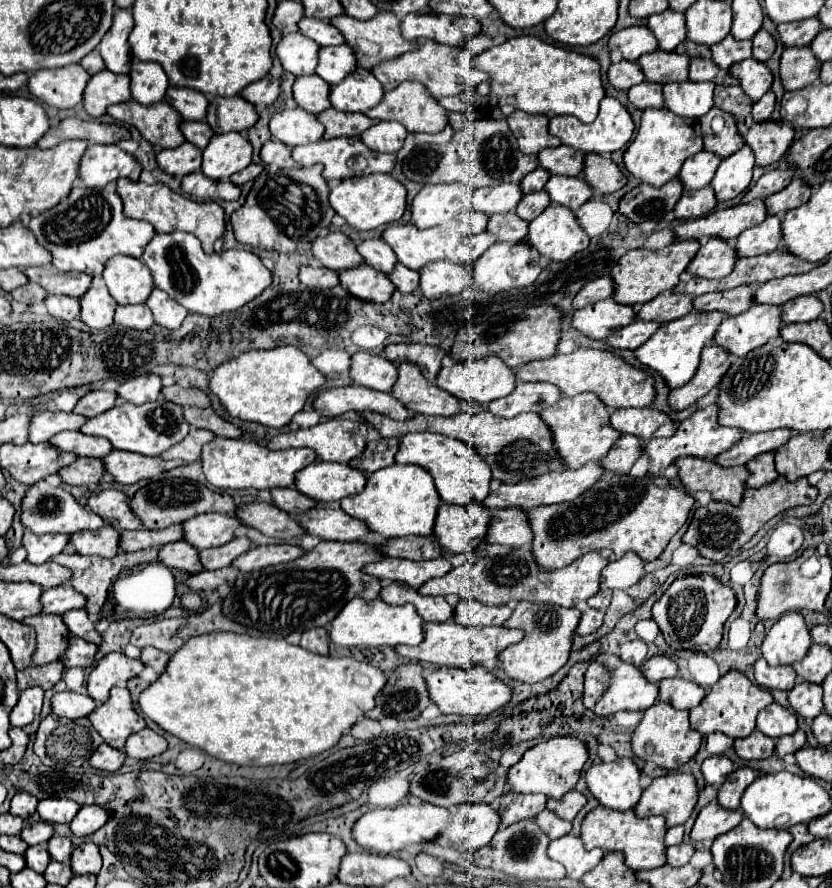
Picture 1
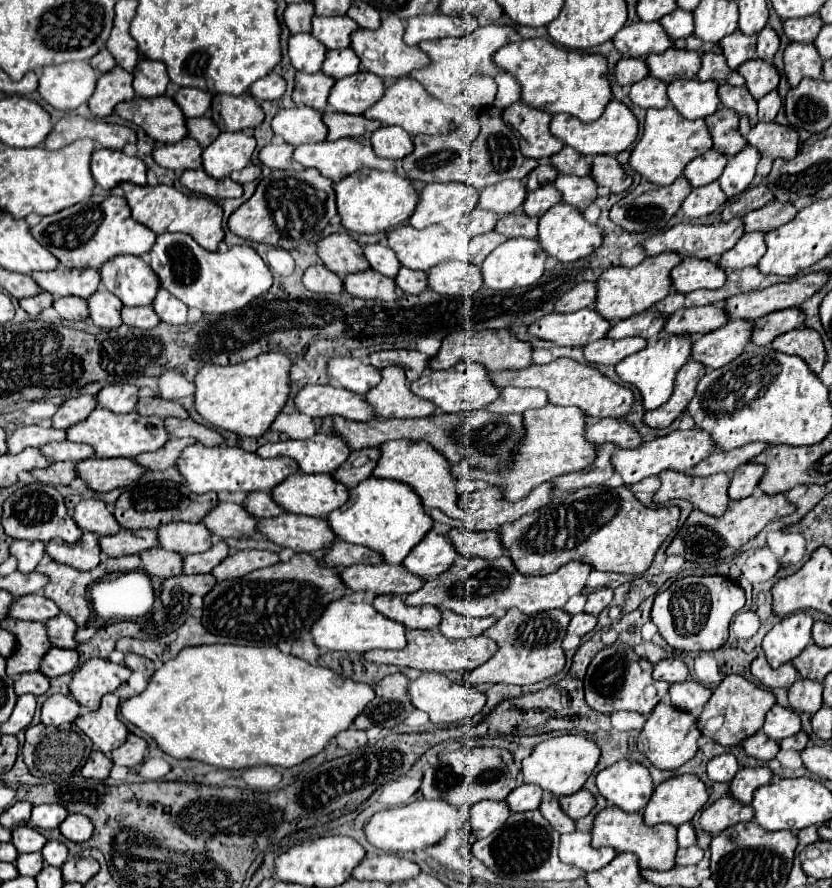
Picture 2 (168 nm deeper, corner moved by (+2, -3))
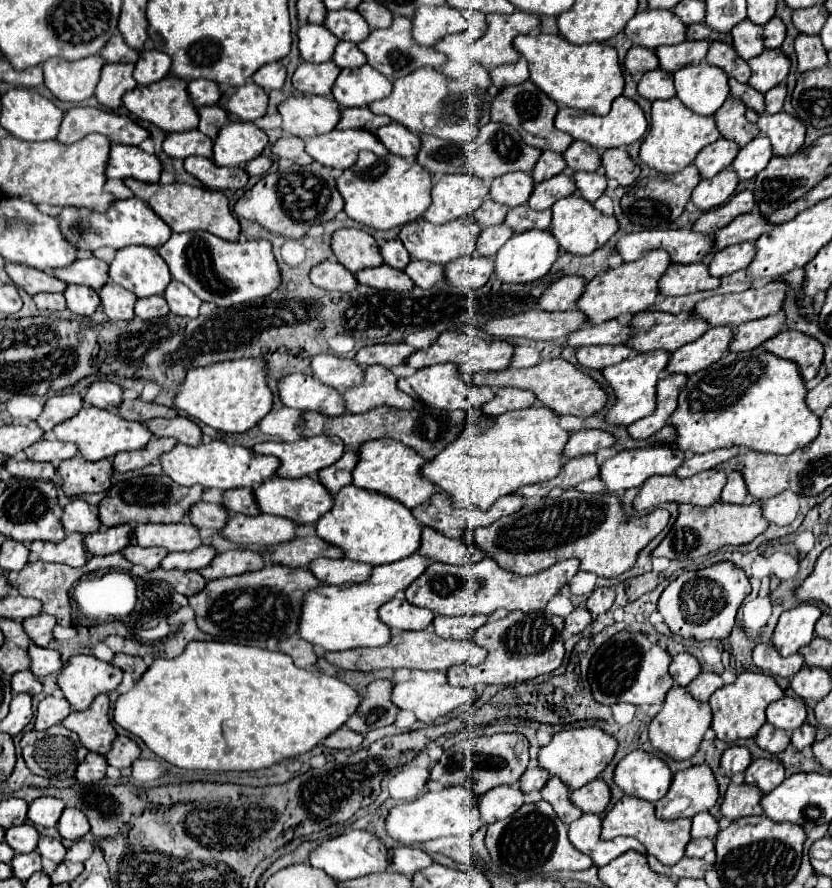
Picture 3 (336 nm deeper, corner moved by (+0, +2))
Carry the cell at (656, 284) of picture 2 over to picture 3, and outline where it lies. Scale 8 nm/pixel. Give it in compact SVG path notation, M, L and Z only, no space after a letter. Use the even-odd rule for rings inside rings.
M655 249L655 251L647 253L647 255L643 255L639 261L621 263L615 269L599 273L595 279L591 279L585 285L585 291L577 301L577 309L581 313L585 313L589 323L603 323L603 321L619 317L621 313L647 311L655 303L655 297L659 295L657 281L661 279L661 275L665 273L665 269L669 265L671 265L671 261L669 261L667 251Z

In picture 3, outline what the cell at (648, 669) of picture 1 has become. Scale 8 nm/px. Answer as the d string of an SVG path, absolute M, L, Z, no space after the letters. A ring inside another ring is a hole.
M679 653L679 655L673 657L669 673L671 673L671 677L675 679L677 685L685 687L701 673L701 665L699 665L697 657L693 657L691 653Z

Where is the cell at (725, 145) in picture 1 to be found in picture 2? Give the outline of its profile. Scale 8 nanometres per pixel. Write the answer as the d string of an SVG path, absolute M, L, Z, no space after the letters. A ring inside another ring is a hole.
M719 108L709 118L705 118L705 124L713 138L713 148L721 150L727 156L733 156L741 152L741 148L747 144L745 138L739 134L739 116L733 110Z

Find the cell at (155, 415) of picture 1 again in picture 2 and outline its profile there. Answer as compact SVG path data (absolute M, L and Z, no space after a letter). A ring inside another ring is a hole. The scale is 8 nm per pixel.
M95 408L93 414L67 428L67 440L71 442L85 442L91 444L95 448L95 456L97 458L135 458L143 452L155 452L159 450L167 440L169 440L169 432L165 430L165 420L155 418L155 416L141 416L141 414L113 414L111 410L105 408Z

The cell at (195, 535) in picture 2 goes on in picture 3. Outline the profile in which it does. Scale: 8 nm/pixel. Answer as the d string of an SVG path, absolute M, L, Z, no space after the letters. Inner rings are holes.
M191 523L135 525L131 541L141 547L163 547L167 551L191 551L201 545L199 531Z

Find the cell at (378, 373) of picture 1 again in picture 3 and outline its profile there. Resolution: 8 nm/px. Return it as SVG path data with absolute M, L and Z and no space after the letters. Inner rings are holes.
M315 355L311 359L311 371L313 375L343 393L343 389L355 387L363 381L363 369L353 359L341 359L335 355Z

